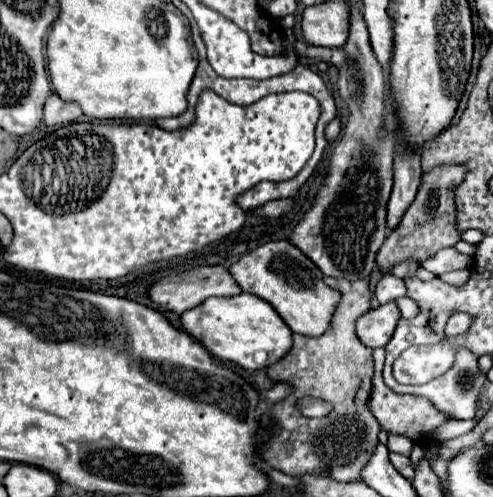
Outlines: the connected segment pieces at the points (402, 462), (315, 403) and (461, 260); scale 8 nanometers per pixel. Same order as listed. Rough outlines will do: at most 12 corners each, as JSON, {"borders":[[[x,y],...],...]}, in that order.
{"borders":[[[391,453],[393,467],[409,481],[415,471],[411,461],[403,455]],[[303,399],[301,413],[323,417],[331,405],[319,399]],[[455,247],[439,251],[423,267],[433,275],[471,269],[473,257]]]}

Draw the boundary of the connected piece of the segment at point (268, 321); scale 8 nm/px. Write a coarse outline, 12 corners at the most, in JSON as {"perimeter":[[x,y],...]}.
{"perimeter":[[251,293],[179,317],[211,355],[249,371],[277,363],[291,329]]}

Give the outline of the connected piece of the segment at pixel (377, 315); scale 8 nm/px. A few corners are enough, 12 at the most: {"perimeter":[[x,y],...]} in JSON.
{"perimeter":[[379,305],[359,317],[357,335],[367,347],[385,347],[401,311]]}

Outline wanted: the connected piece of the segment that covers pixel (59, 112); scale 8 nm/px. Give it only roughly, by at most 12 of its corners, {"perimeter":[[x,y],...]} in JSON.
{"perimeter":[[51,93],[45,103],[45,123],[65,125],[79,121],[77,103]]}

